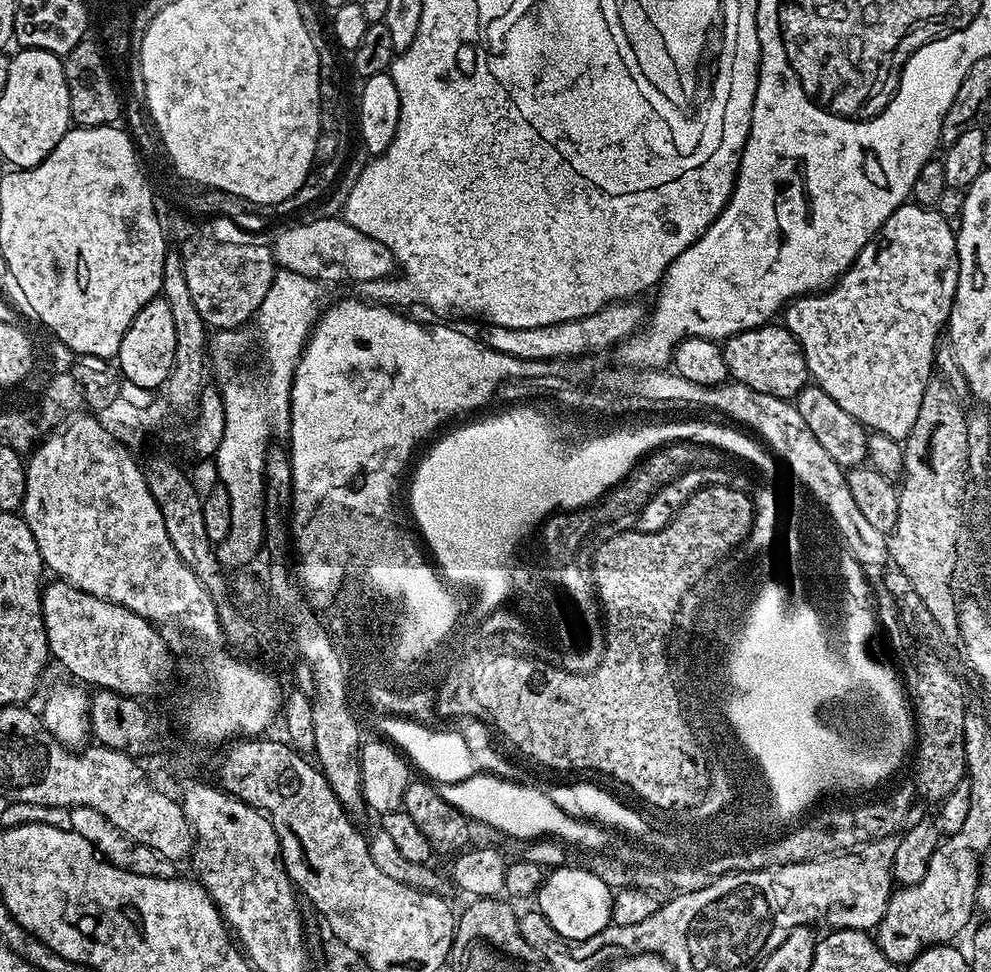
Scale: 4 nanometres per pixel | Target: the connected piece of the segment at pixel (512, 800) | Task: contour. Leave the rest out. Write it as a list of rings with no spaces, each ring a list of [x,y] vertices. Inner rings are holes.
[[[477,772],[468,779],[452,784],[440,784],[442,798],[450,802],[471,821],[486,824],[520,842],[532,839],[555,838],[569,847],[578,847],[586,852],[602,852],[613,846],[621,863],[635,861],[637,847],[631,841],[617,838],[613,831],[590,820],[566,814],[553,802],[549,793],[543,789],[510,782],[511,779],[490,773]]]

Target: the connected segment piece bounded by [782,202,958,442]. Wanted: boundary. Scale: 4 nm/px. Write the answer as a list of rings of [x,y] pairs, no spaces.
[[[912,203],[901,204],[898,210],[894,210],[894,214],[890,214],[890,218],[886,218],[884,225],[876,232],[876,237],[860,251],[856,261],[845,270],[844,275],[832,287],[810,296],[798,297],[782,313],[783,327],[787,328],[792,337],[799,342],[808,363],[811,379],[819,388],[826,390],[826,394],[830,394],[830,398],[834,398],[834,402],[838,402],[838,406],[842,406],[842,410],[846,410],[846,414],[854,417],[858,423],[864,425],[865,429],[881,432],[901,442],[908,439],[910,430],[914,430],[914,422],[918,422],[922,394],[926,394],[928,381],[933,379],[937,343],[945,331],[948,316],[952,313],[952,303],[958,286],[958,250],[953,225],[941,212],[937,212],[935,207],[923,208],[920,204]]]

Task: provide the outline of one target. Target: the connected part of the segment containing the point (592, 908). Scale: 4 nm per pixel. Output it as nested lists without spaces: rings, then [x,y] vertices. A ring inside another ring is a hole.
[[[553,868],[545,875],[540,891],[534,900],[538,902],[539,912],[544,915],[546,922],[558,930],[558,934],[566,941],[585,940],[594,938],[604,928],[612,923],[613,889],[604,881],[598,871],[591,872],[588,868]]]

